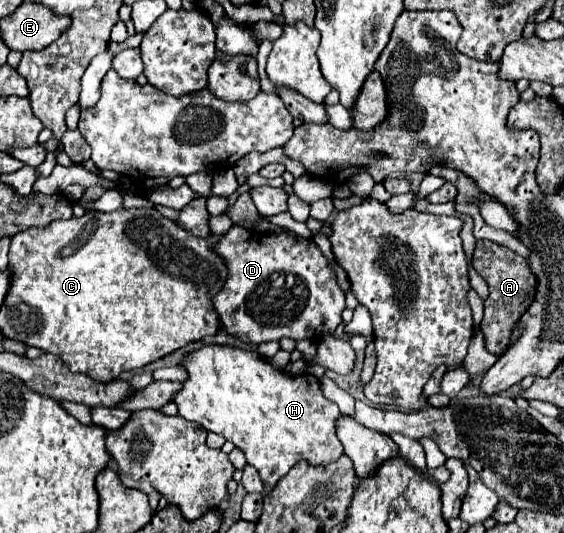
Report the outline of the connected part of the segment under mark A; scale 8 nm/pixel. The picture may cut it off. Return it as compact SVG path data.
M491 240L477 242L475 254L473 254L473 266L489 284L489 298L485 300L485 316L481 322L485 346L489 352L501 354L509 344L513 324L523 316L523 310L527 310L527 306L531 304L531 298L535 298L535 286L539 284L539 278L531 274L531 268L527 266L525 258L521 258L507 246L501 246Z

